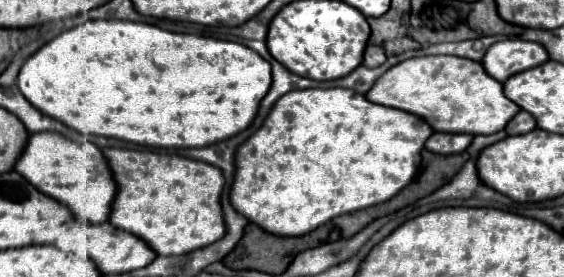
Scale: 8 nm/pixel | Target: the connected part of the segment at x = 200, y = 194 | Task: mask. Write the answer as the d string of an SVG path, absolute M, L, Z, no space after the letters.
M106 147L104 157L116 181L116 197L108 221L116 229L144 239L156 249L156 255L182 255L224 235L218 203L224 177L218 167L178 155L118 147Z

